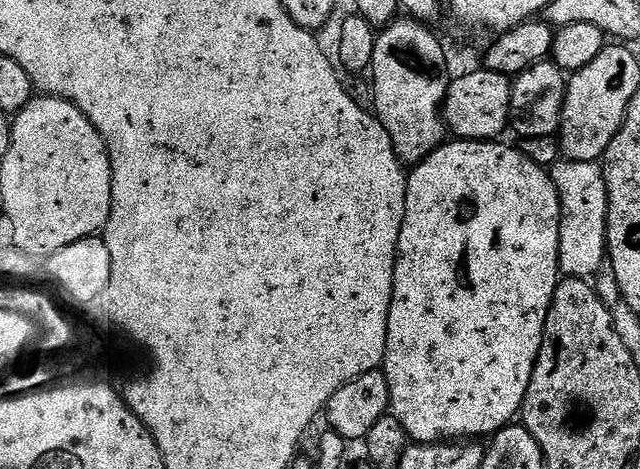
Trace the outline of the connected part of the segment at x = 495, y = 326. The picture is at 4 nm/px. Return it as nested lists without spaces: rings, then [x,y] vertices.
[[[451,139],[432,153],[428,158],[424,158],[421,164],[413,165],[406,182],[406,213],[400,232],[400,242],[398,243],[398,257],[394,267],[394,293],[392,294],[392,306],[388,316],[388,342],[386,343],[386,356],[382,360],[381,371],[386,373],[386,381],[390,387],[390,412],[404,426],[407,437],[414,442],[442,442],[447,438],[482,438],[478,436],[493,437],[494,433],[501,428],[507,427],[510,420],[522,411],[522,403],[528,394],[528,386],[532,382],[534,364],[538,361],[538,355],[542,349],[542,339],[546,337],[546,319],[552,306],[554,291],[560,279],[560,269],[558,266],[558,255],[560,254],[560,222],[562,221],[562,207],[556,186],[552,182],[549,171],[543,165],[537,164],[535,160],[530,160],[517,147],[509,148],[503,142],[487,142],[484,140],[460,140]]]

